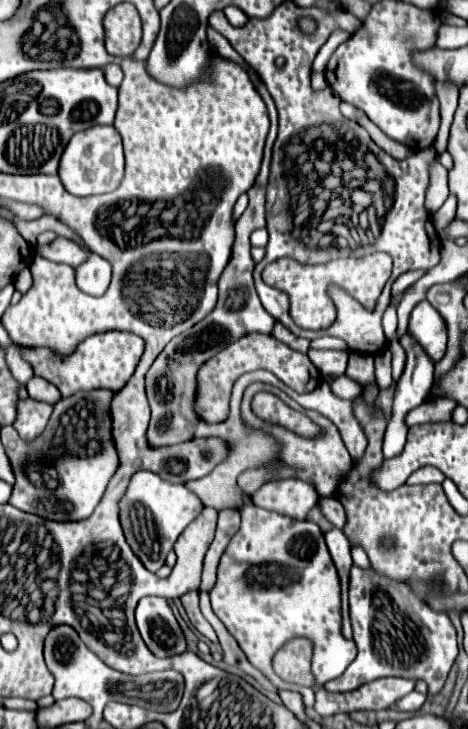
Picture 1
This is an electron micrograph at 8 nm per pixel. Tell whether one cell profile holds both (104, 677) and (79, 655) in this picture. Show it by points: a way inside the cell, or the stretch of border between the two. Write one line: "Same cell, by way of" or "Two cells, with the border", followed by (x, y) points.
Same cell, by way of (86, 672)

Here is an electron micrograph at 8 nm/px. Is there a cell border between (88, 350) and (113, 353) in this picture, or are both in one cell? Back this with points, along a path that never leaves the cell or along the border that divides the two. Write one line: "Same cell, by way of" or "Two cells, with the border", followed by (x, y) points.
Same cell, by way of (100, 354)

